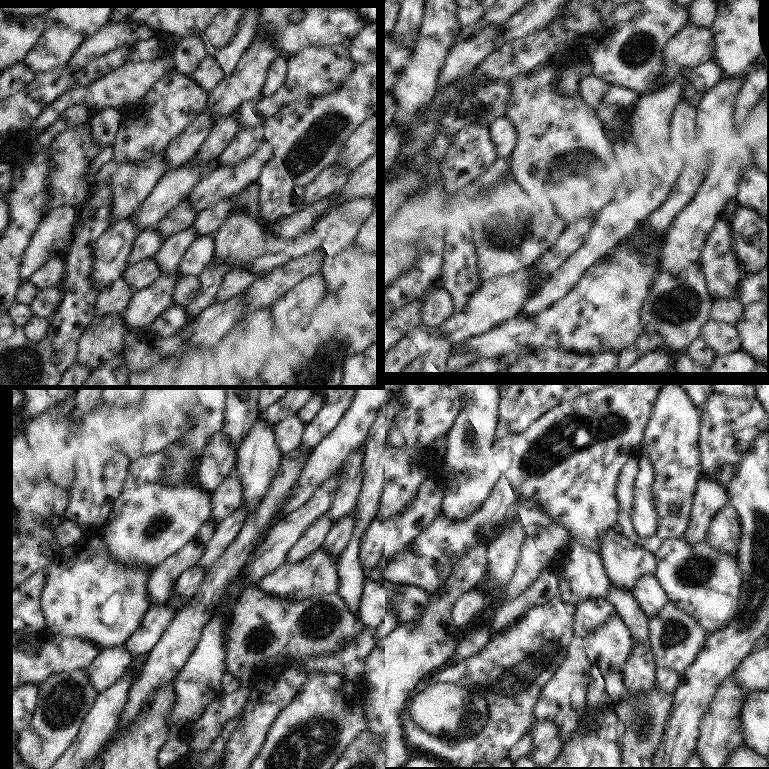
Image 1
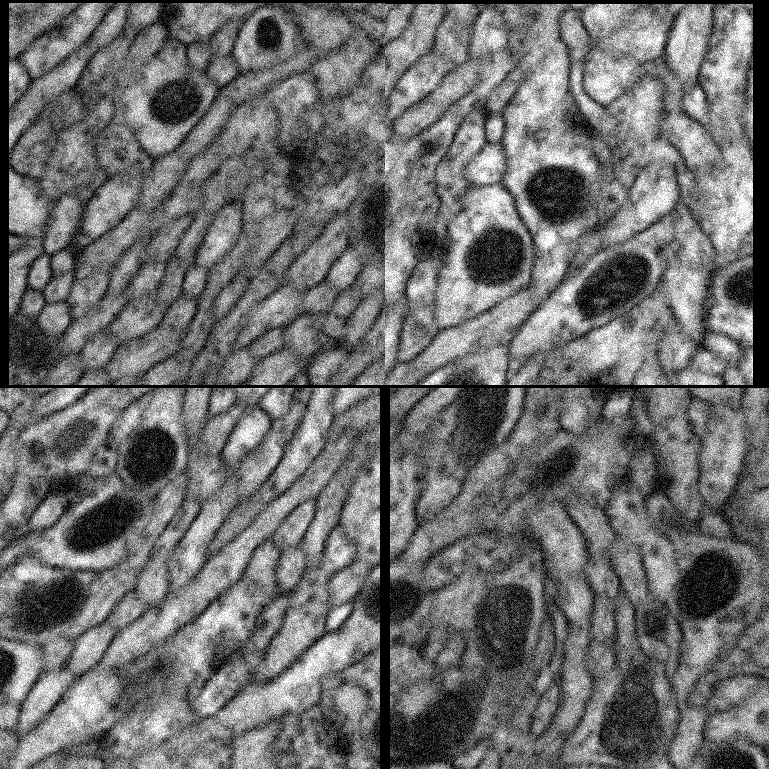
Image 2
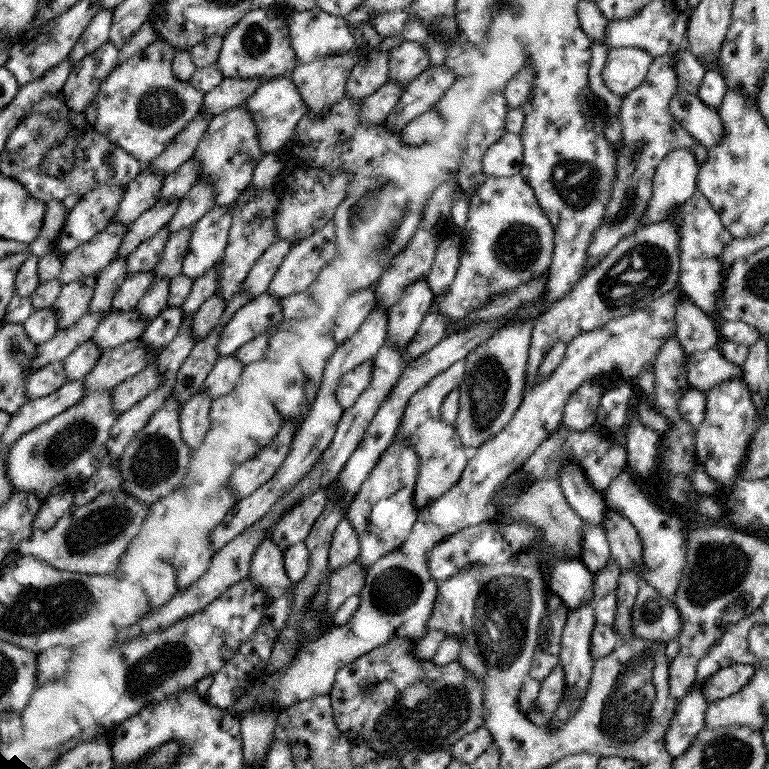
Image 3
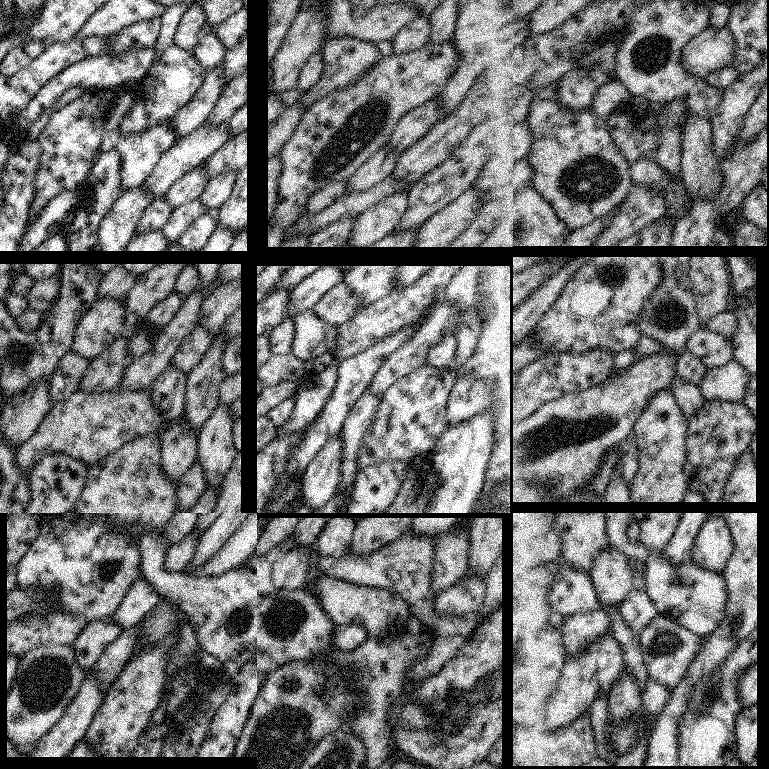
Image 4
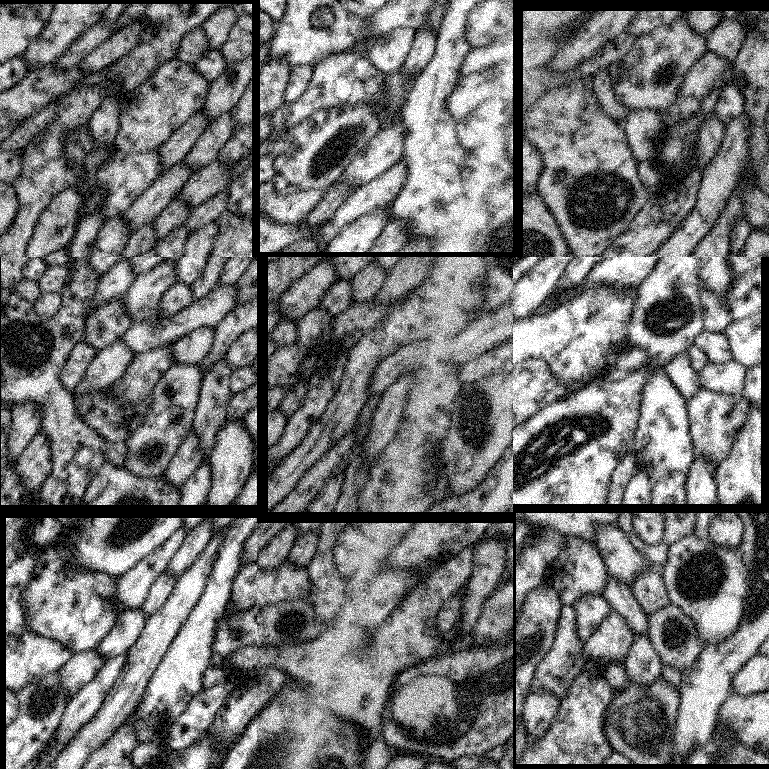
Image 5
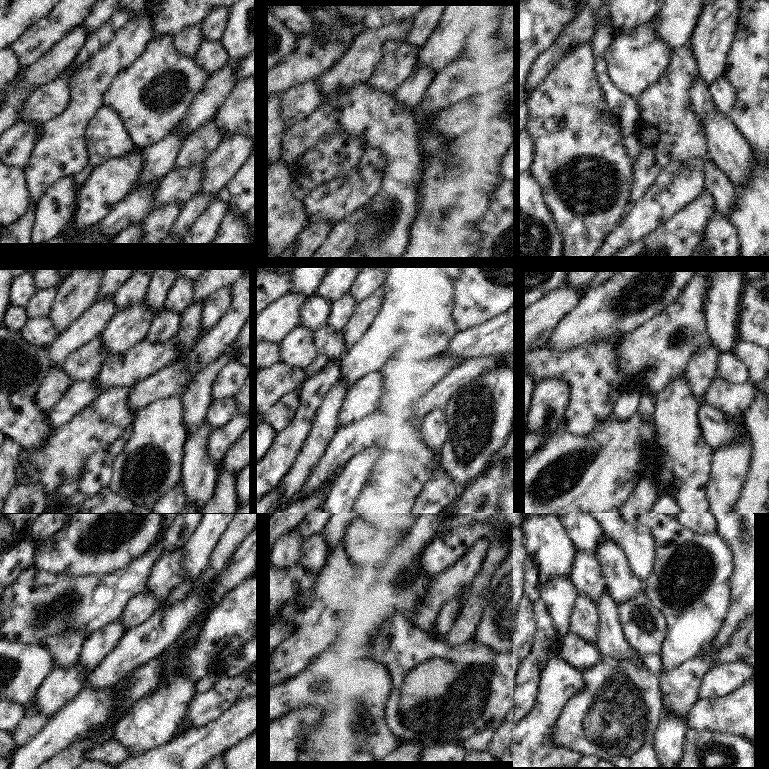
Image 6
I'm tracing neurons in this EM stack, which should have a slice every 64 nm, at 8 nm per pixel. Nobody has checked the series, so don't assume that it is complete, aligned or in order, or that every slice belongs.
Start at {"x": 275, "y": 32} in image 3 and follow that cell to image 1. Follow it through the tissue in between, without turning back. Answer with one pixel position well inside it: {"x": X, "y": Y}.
{"x": 222, "y": 28}

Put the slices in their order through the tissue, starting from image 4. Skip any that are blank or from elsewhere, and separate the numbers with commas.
4, 1, 5, 6, 2, 3

